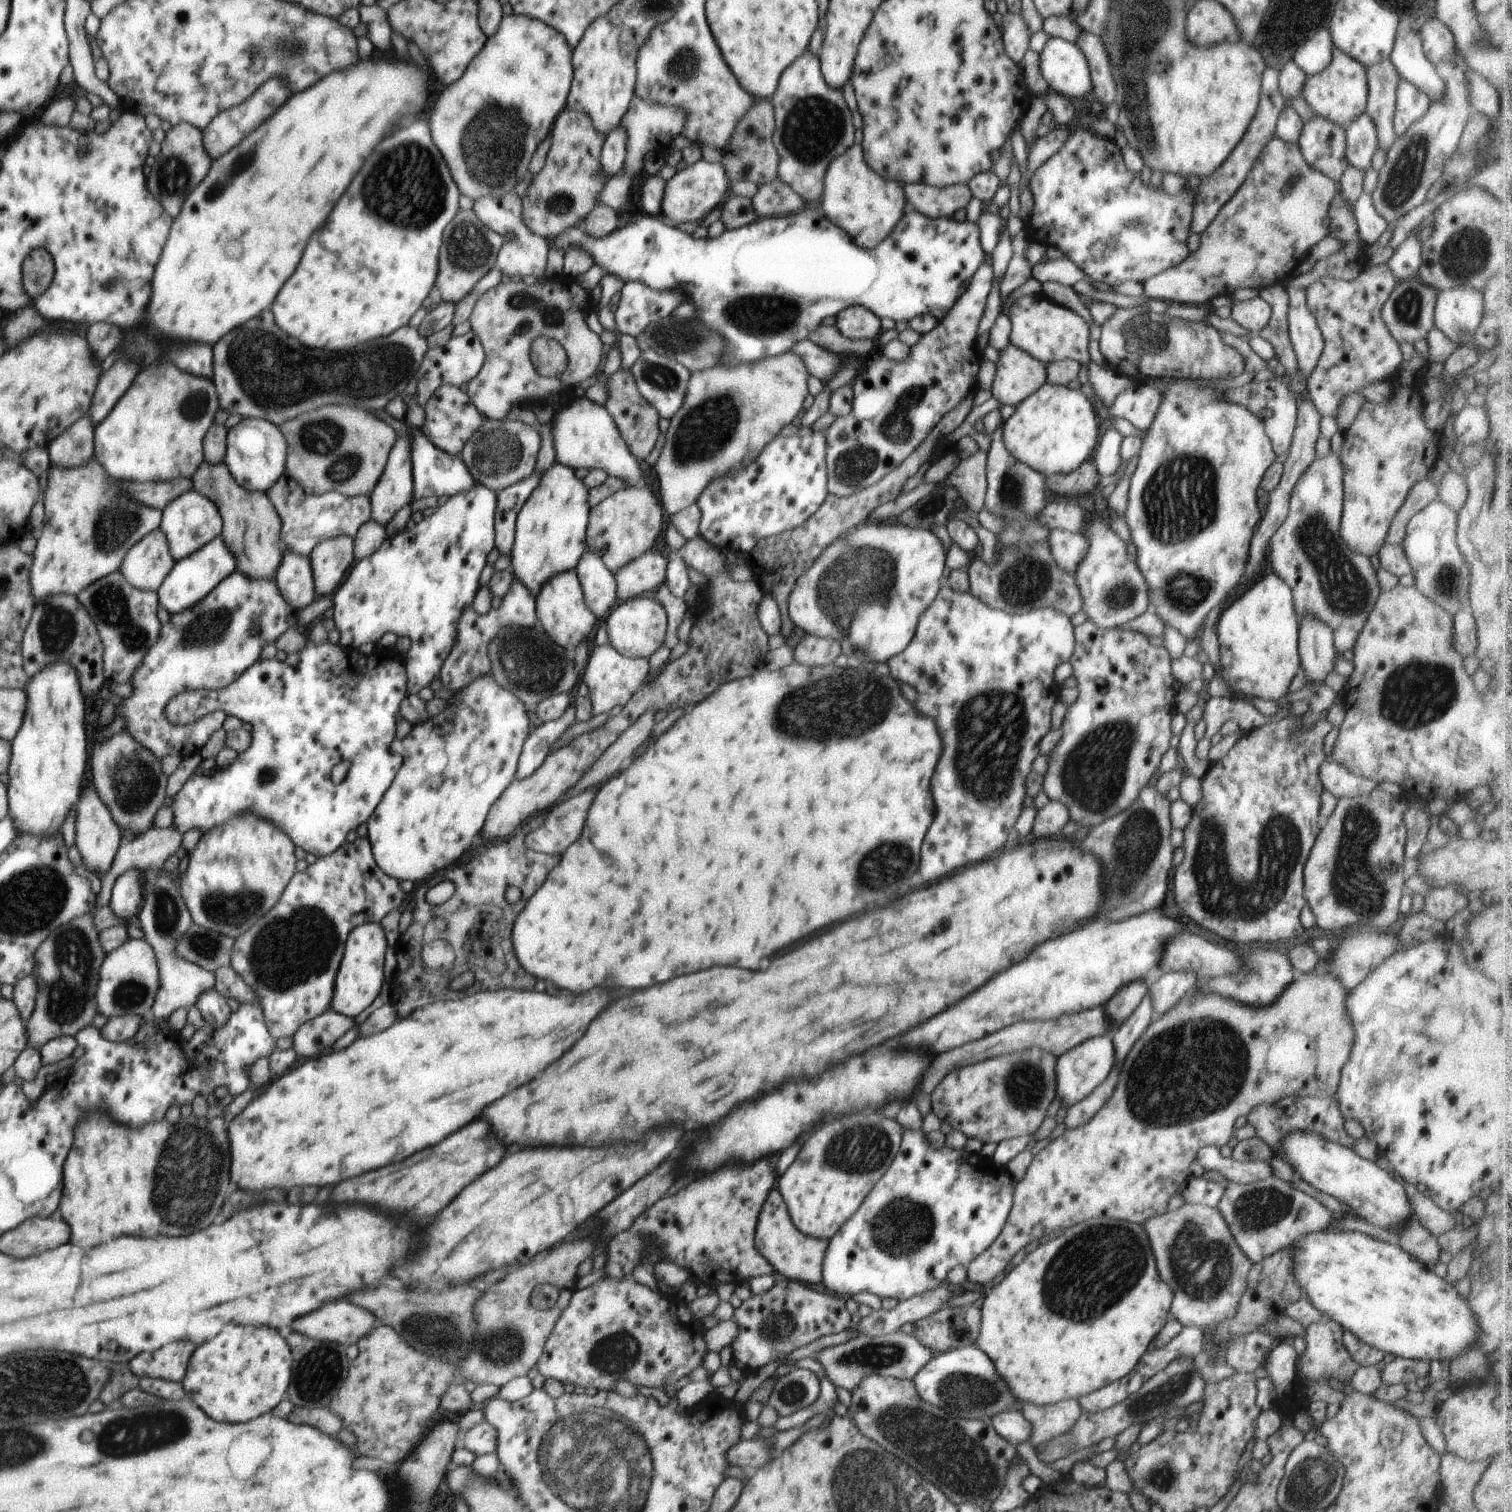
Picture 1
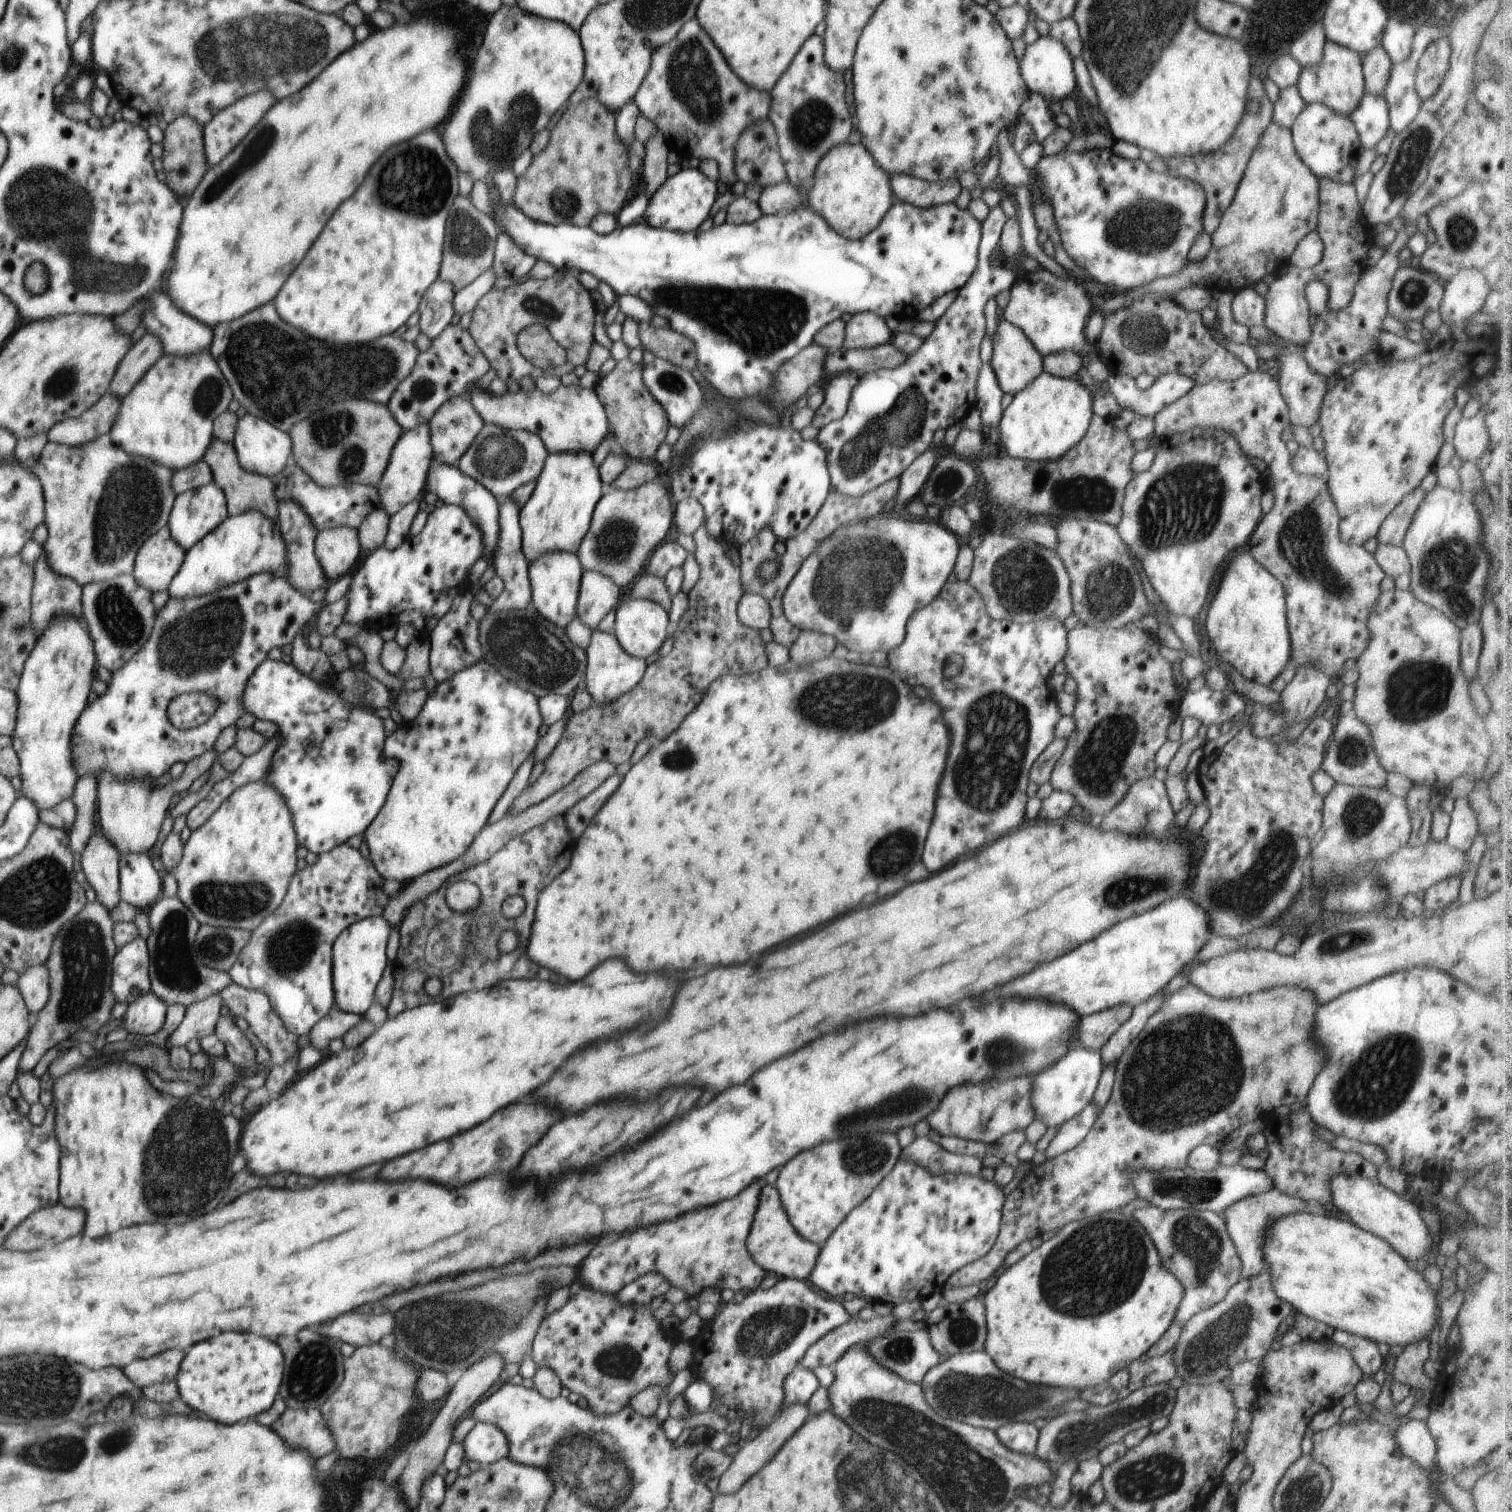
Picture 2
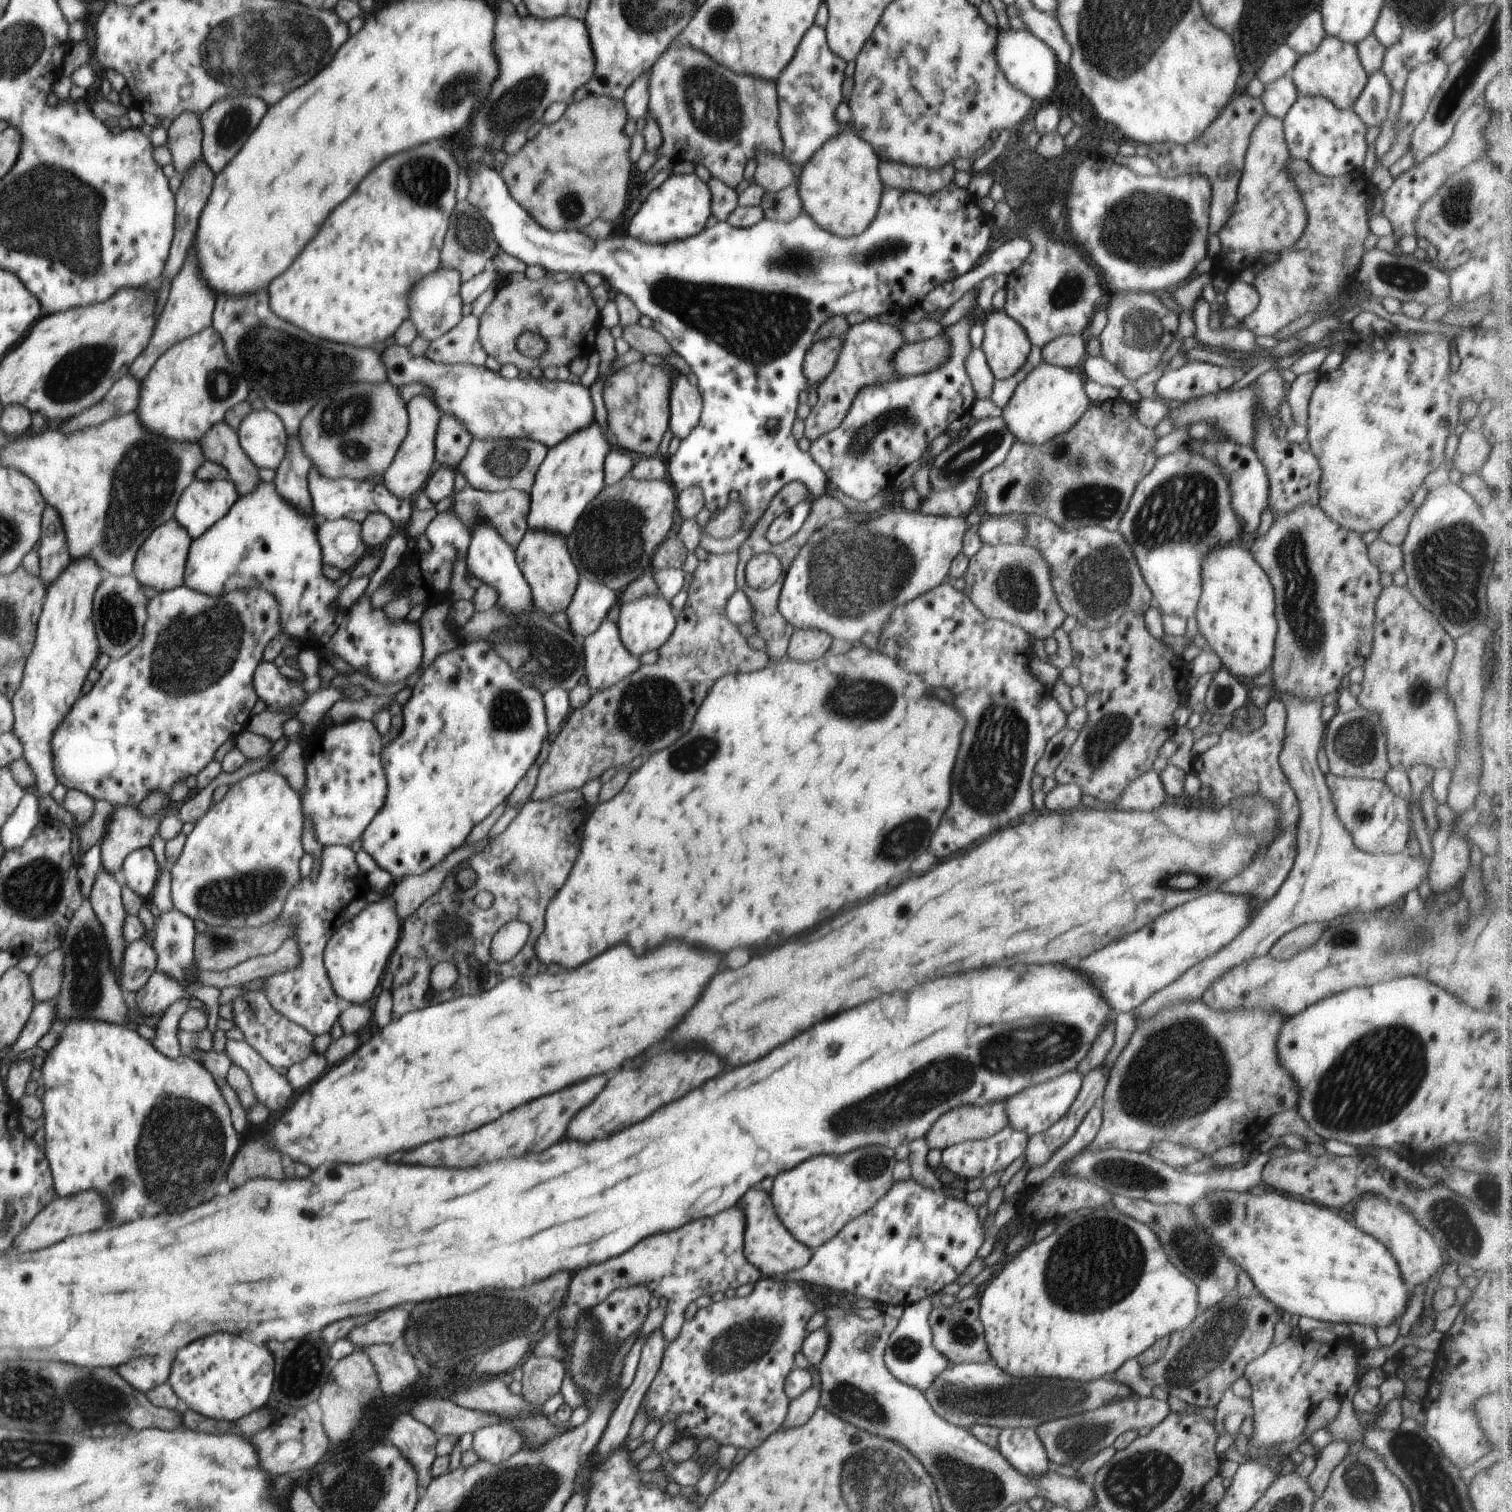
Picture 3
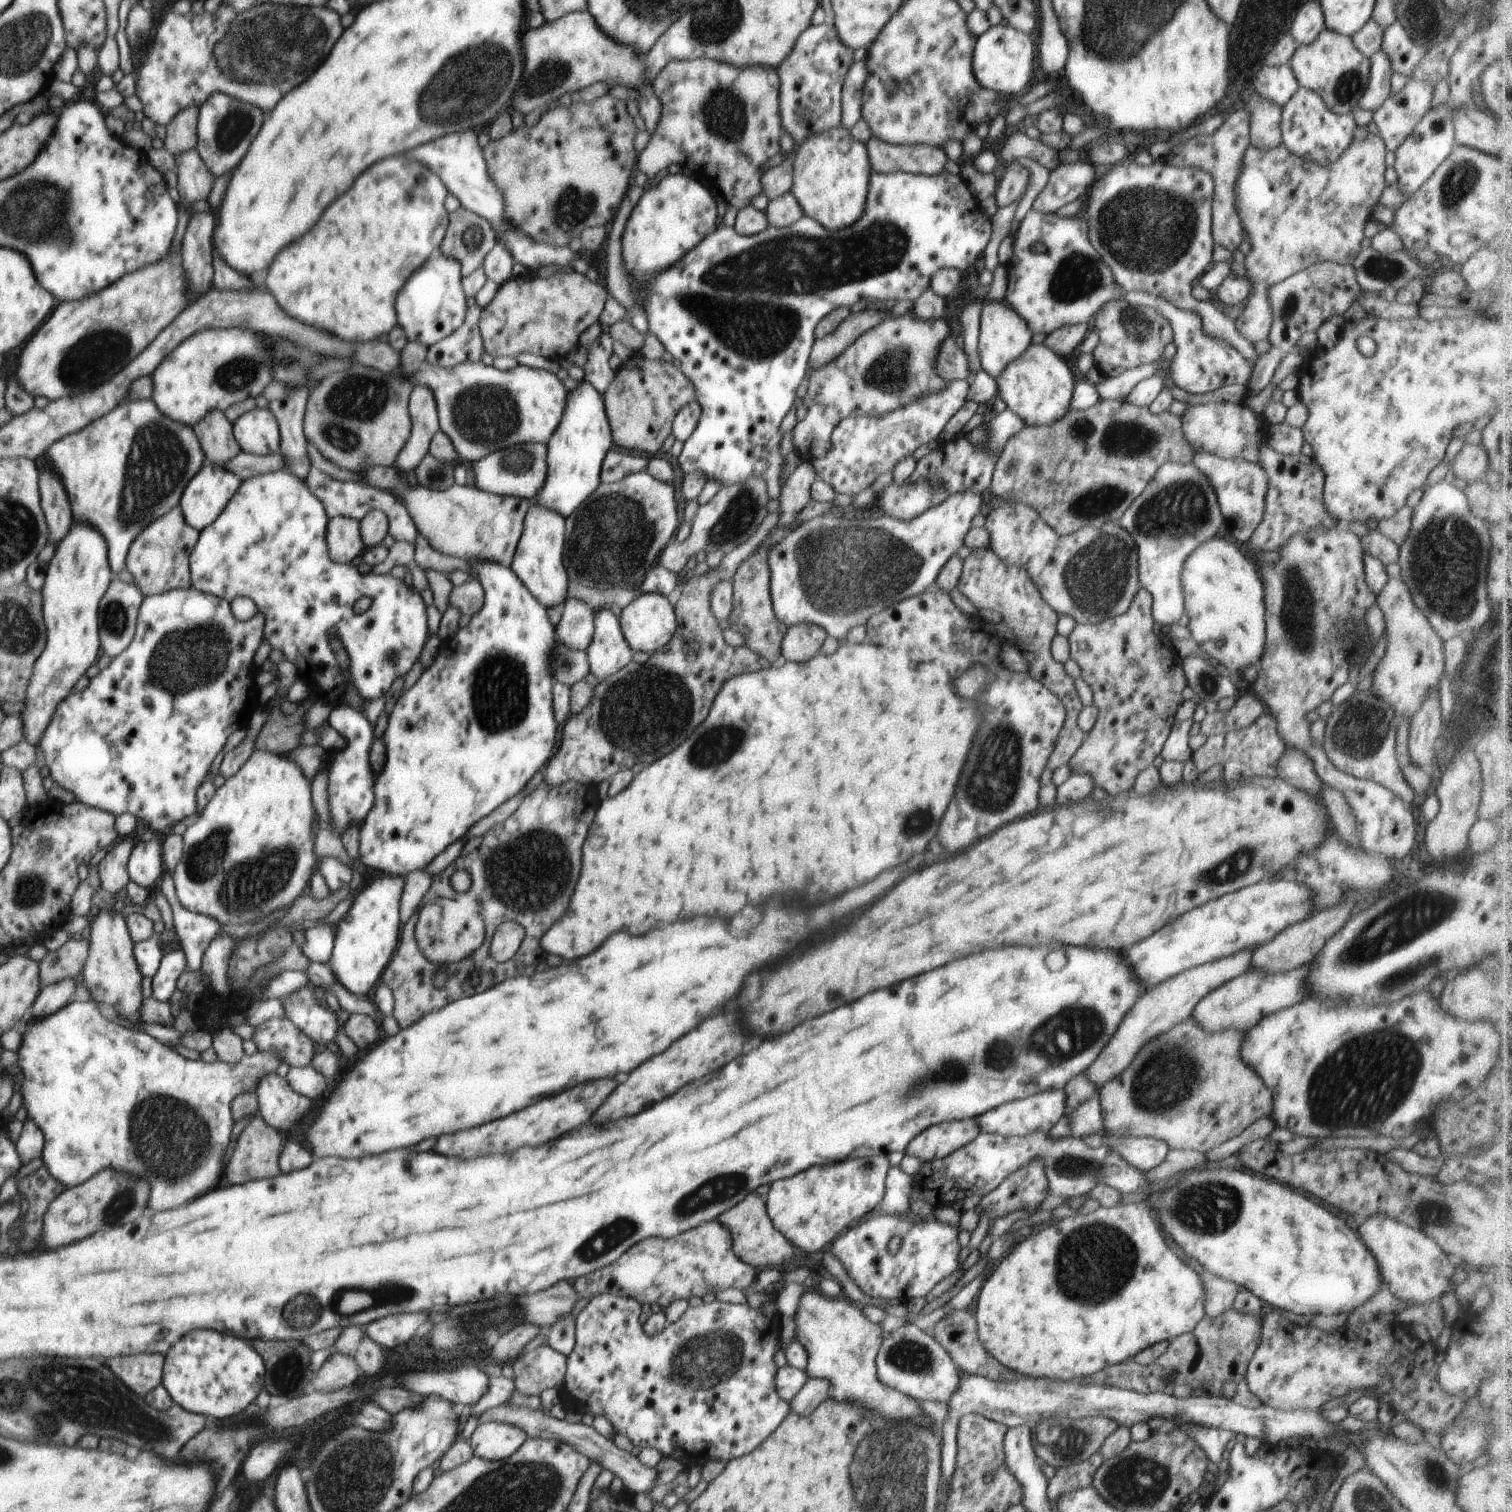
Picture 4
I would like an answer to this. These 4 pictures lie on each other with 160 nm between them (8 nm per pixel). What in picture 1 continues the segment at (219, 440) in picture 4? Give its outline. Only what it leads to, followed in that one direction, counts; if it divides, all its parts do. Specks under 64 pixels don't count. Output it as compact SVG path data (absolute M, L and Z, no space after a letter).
M224 462L203 465L191 477L192 490L210 498L219 508L223 518L223 533L219 537L238 558L238 572L258 582L273 580L282 562L284 548L280 540L281 520L272 502L264 492L248 492L242 488Z

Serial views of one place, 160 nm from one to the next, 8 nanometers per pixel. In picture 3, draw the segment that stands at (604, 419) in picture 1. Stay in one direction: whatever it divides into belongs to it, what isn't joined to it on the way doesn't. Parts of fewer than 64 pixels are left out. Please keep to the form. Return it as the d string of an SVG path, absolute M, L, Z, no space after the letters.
M397 343L380 354L390 384L400 388L420 383L427 387L433 392L440 412L455 417L473 441L532 439L550 448L567 439L574 431L587 429L595 420L589 388L580 383L544 378L537 380L531 376L506 379L486 365L436 363Z

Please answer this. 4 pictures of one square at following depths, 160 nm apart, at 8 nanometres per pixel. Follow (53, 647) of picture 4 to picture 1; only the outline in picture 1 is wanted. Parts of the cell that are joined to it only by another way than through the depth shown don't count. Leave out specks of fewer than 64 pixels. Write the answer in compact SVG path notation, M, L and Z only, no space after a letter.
M55 662L38 670L26 690L29 703L19 734L11 743L8 789L11 816L18 834L58 836L68 812L79 803L88 764L86 700L79 672L70 662Z

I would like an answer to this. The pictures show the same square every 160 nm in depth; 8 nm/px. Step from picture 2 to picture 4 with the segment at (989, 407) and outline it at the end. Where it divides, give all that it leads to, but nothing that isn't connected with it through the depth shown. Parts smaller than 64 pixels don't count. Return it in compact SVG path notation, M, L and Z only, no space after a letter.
M983 299L970 302L961 308L960 324L964 328L964 354L968 358L970 370L972 370L972 377L975 377L982 366L980 363L980 354L978 353L979 344L979 330L981 322L981 309L984 306Z

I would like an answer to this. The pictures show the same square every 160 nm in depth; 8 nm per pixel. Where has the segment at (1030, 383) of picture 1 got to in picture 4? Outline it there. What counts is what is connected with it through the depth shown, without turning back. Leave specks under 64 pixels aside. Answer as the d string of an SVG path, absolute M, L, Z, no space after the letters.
M984 301L984 306L981 309L978 353L980 354L982 369L989 376L998 378L1000 372L1004 372L1004 368L1008 364L1014 362L1016 358L1020 358L1026 350L1029 350L1032 337L1033 334L1028 328L1028 324L1005 301Z

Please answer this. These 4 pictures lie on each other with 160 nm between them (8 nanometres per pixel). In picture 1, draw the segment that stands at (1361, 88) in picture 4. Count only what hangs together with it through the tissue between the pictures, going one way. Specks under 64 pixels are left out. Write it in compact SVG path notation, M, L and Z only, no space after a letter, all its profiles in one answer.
M1334 47L1332 62L1320 74L1314 74L1306 80L1302 96L1316 116L1322 116L1338 126L1346 127L1358 116L1367 112L1368 74L1367 68L1358 60Z

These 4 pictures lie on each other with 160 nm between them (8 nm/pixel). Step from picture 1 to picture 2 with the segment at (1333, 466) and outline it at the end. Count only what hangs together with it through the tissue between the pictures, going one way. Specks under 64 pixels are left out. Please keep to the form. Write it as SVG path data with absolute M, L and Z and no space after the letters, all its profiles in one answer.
M1248 372L1245 376L1235 379L1230 382L1222 382L1222 380L1212 380L1208 384L1195 385L1188 394L1182 396L1179 400L1176 400L1173 404L1166 406L1158 415L1154 418L1155 433L1154 435L1160 440L1162 438L1168 438L1168 436L1173 436L1174 434L1190 432L1193 430L1200 430L1206 428L1220 428L1224 432L1230 432L1234 434L1234 438L1238 438L1236 442L1240 444L1240 448L1244 448L1246 454L1250 454L1252 458L1260 459L1264 461L1266 467L1269 468L1269 473L1267 478L1272 479L1272 484L1274 484L1274 508L1270 510L1269 514L1266 514L1261 519L1261 523L1258 524L1255 532L1252 534L1248 542L1249 553L1251 556L1260 564L1263 568L1266 568L1283 586L1284 594L1286 594L1286 613L1288 618L1288 630L1291 633L1292 640L1292 660L1291 664L1294 667L1302 668L1302 666L1308 666L1308 664L1314 664L1318 666L1320 670L1324 670L1328 674L1332 681L1338 681L1340 674L1344 671L1344 664L1349 659L1358 659L1360 654L1364 652L1364 648L1368 646L1368 640L1370 640L1370 632L1368 632L1368 616L1372 612L1372 608L1376 607L1376 602L1380 597L1380 583L1385 577L1385 573L1382 568L1376 563L1373 554L1368 553L1362 545L1354 545L1343 542L1340 540L1339 534L1339 515L1336 509L1336 504L1330 496L1330 490L1328 490L1328 482L1324 478L1318 478L1318 476L1312 476L1312 474L1300 474L1296 470L1292 469L1289 452L1285 450L1284 444L1280 441L1282 440L1282 433L1284 432L1284 425L1288 424L1290 421L1290 409L1282 401L1281 393L1279 390L1279 382L1276 382L1270 374L1267 372Z

